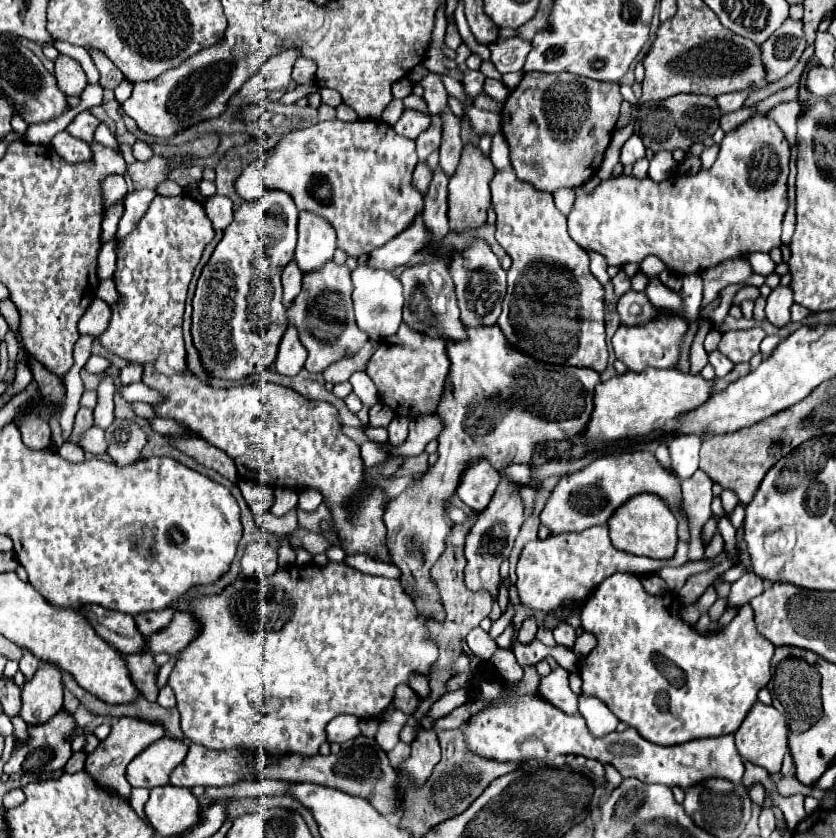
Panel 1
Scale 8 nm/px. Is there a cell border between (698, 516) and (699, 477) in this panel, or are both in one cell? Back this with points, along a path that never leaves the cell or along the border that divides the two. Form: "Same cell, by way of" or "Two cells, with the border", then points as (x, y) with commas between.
Same cell, by way of (699, 504)

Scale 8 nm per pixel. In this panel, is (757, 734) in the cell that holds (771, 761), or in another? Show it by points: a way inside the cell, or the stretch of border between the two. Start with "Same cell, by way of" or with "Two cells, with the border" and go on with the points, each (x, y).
Same cell, by way of (773, 744)

